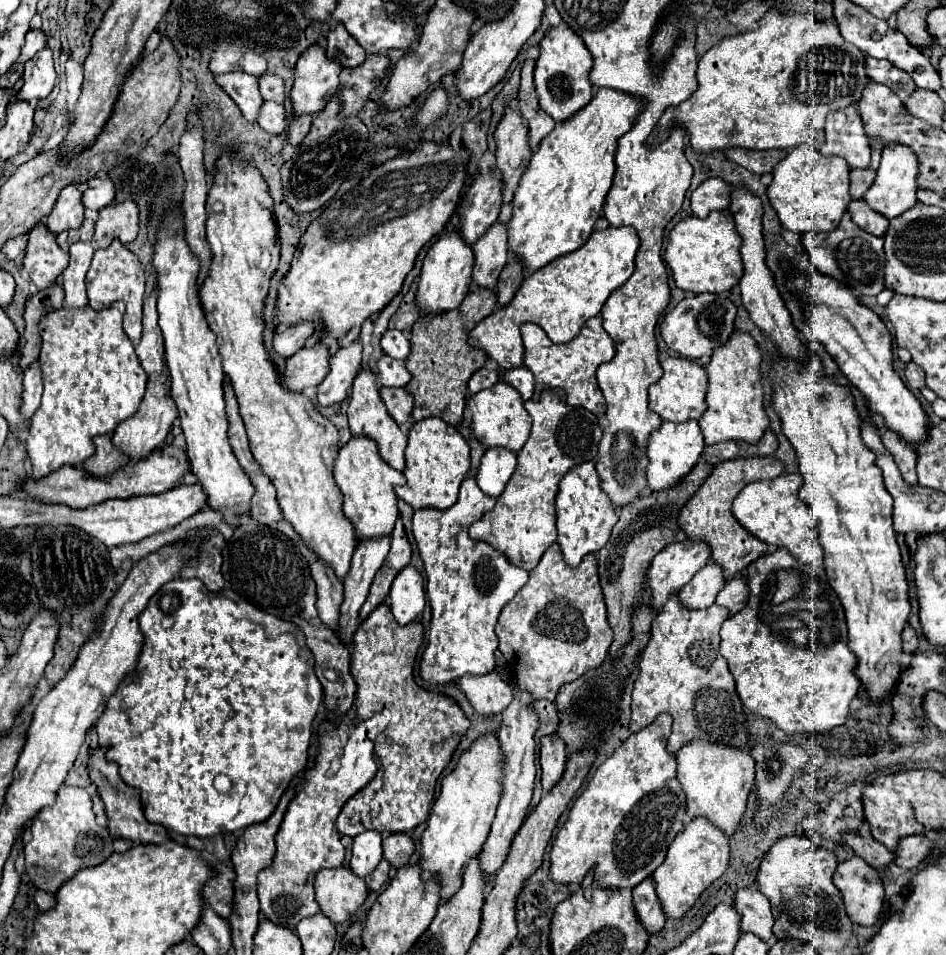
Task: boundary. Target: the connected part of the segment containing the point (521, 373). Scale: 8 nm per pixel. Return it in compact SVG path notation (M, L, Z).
M517 367L517 369L507 371L507 373L503 375L503 381L507 381L509 385L513 385L513 387L519 391L519 395L521 395L523 401L531 399L535 381L533 381L533 373L531 373L527 367Z

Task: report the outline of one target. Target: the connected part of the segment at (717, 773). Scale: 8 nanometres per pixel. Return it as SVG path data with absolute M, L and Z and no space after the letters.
M689 743L677 753L677 781L687 797L685 811L693 817L707 817L727 837L733 837L747 809L747 797L755 781L755 761L747 751L733 751L713 743Z

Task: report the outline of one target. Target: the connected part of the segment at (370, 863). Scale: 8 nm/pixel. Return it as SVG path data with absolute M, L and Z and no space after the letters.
M365 831L353 839L353 855L349 861L349 869L357 877L367 877L375 871L383 857L381 835L377 831Z

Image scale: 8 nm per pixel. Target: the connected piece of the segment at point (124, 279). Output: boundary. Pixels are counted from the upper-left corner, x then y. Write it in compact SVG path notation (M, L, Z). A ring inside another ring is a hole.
M113 239L113 243L107 249L95 251L91 269L87 273L87 297L89 297L89 307L95 311L107 309L115 301L123 301L127 305L123 329L133 345L139 343L141 331L143 331L141 307L143 307L143 297L145 297L145 275L143 275L143 267L137 255L131 253L125 245L121 245L121 241Z

